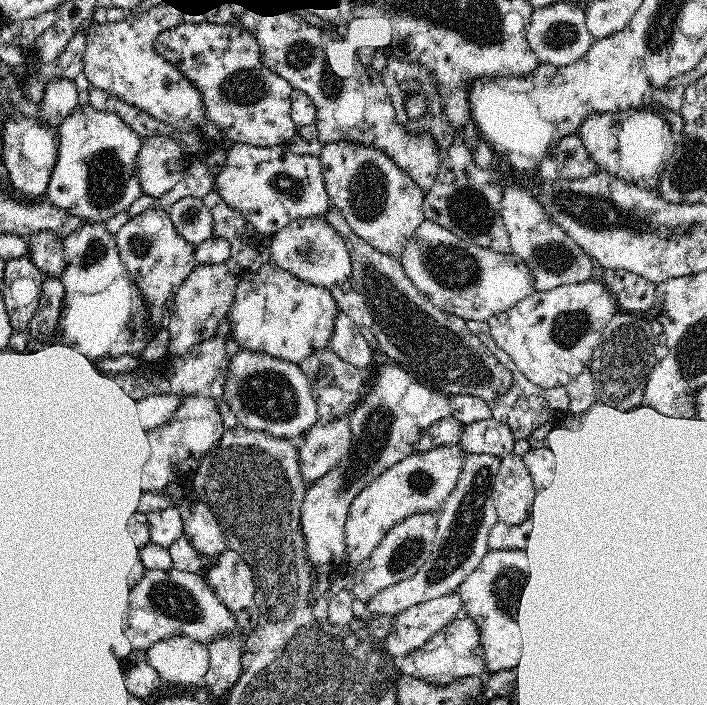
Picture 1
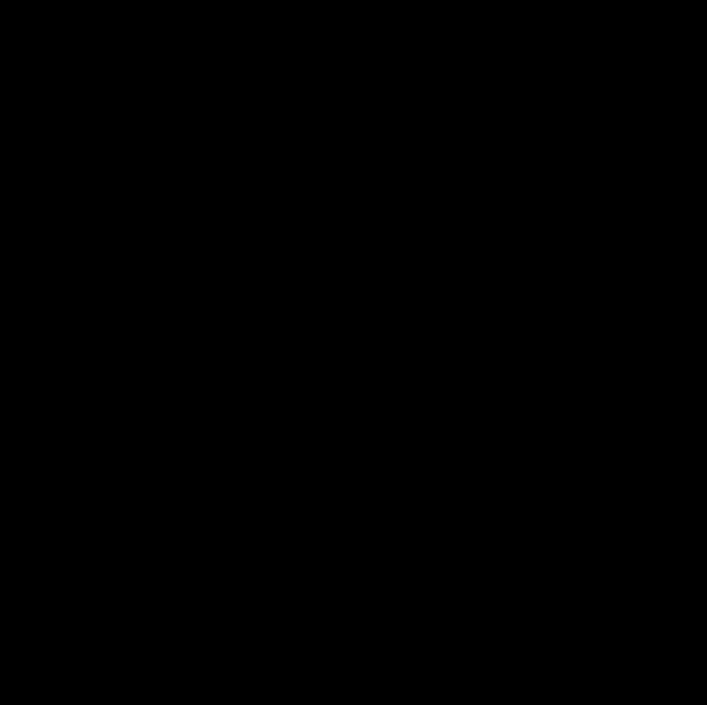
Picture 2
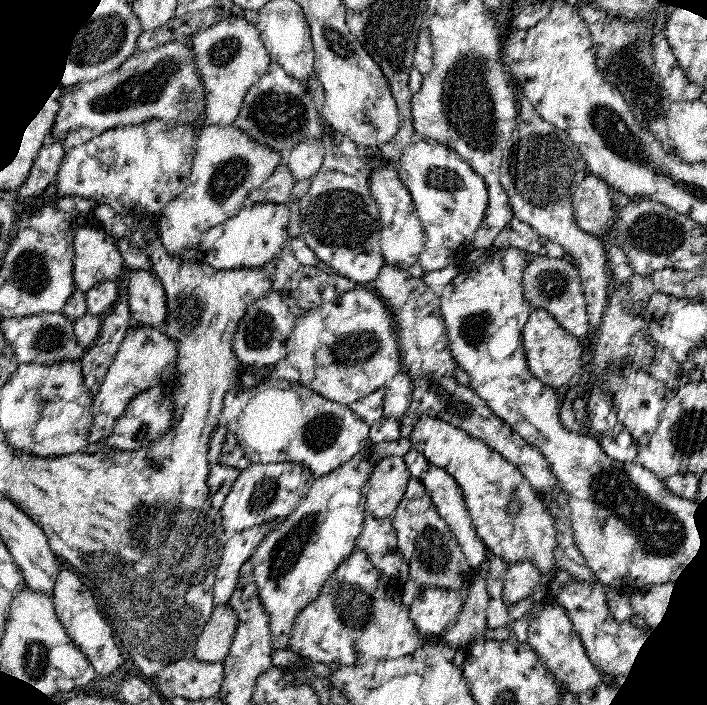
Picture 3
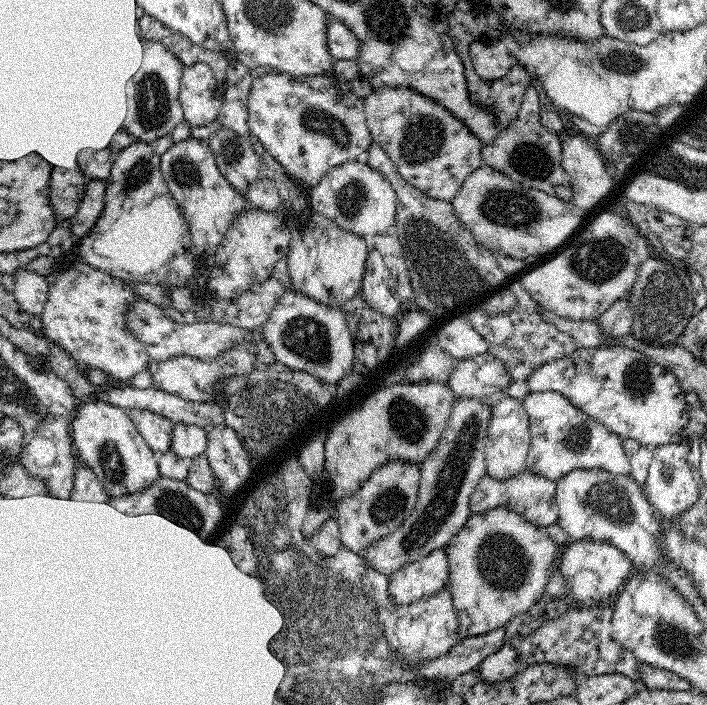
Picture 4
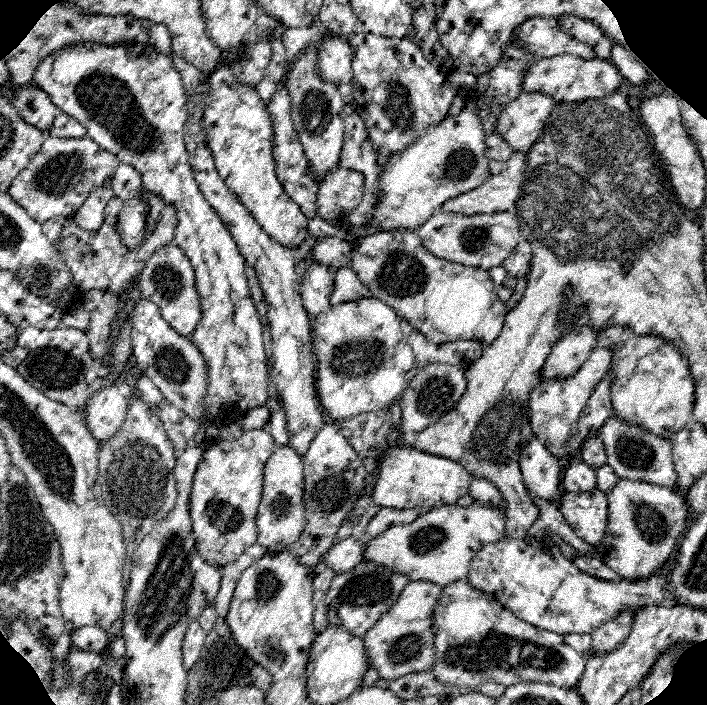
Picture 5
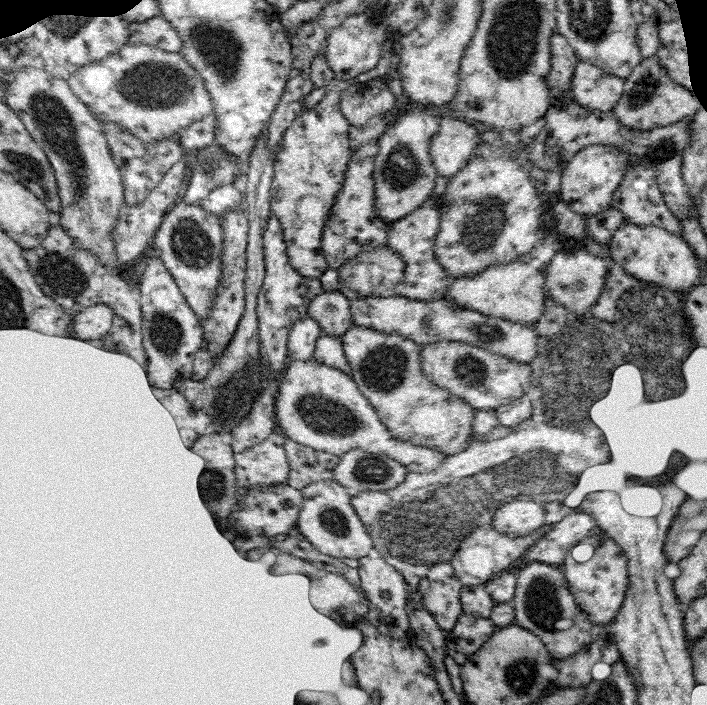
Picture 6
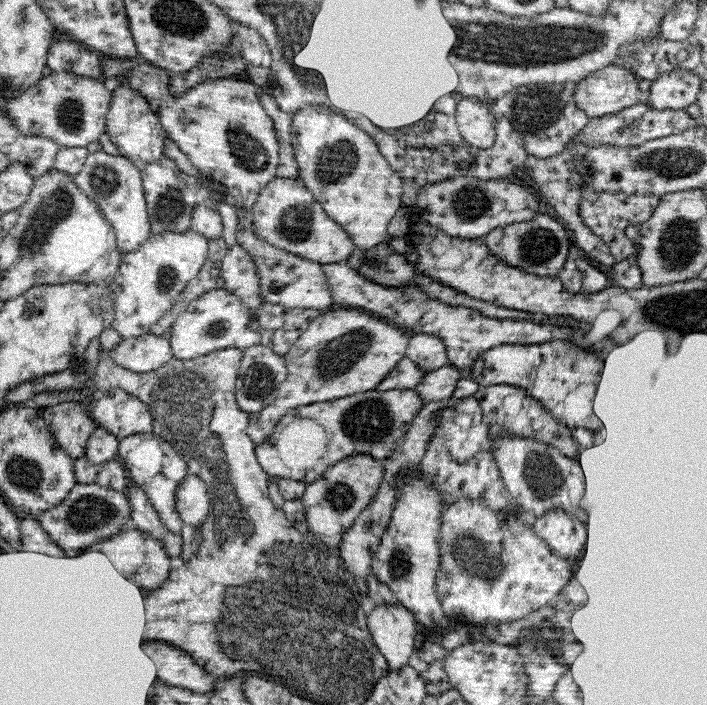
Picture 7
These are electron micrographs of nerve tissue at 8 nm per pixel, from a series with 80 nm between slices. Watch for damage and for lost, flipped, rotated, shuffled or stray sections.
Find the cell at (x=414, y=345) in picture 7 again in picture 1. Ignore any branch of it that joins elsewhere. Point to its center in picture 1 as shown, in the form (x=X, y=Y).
(x=468, y=409)

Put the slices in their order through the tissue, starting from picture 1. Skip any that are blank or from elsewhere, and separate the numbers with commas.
1, 4, 6, 7, 5, 3

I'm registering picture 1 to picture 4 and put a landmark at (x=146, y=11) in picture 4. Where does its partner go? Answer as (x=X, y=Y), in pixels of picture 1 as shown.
(x=94, y=88)

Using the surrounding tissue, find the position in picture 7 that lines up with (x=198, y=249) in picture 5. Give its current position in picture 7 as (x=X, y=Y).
(x=536, y=284)

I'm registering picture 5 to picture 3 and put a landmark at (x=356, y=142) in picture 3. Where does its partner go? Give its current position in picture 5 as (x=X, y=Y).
(x=289, y=565)

